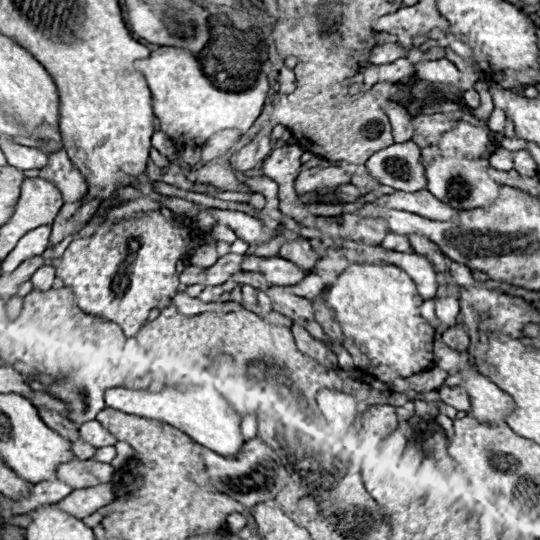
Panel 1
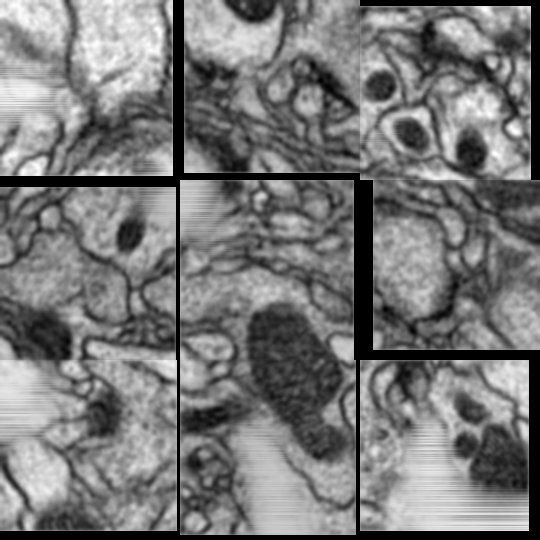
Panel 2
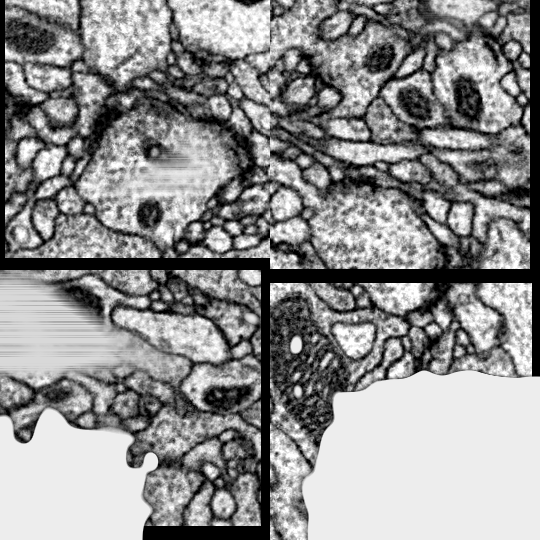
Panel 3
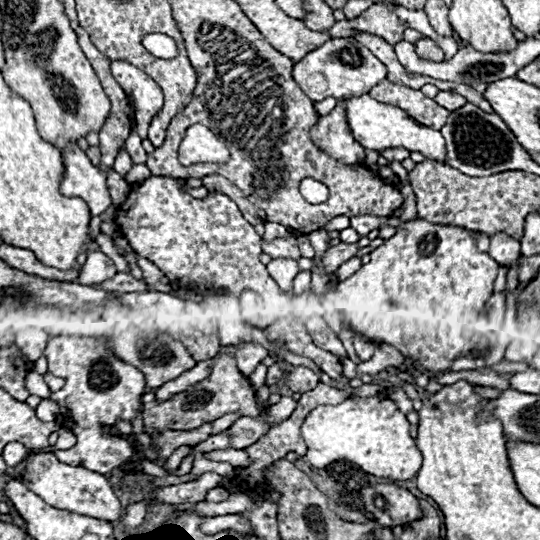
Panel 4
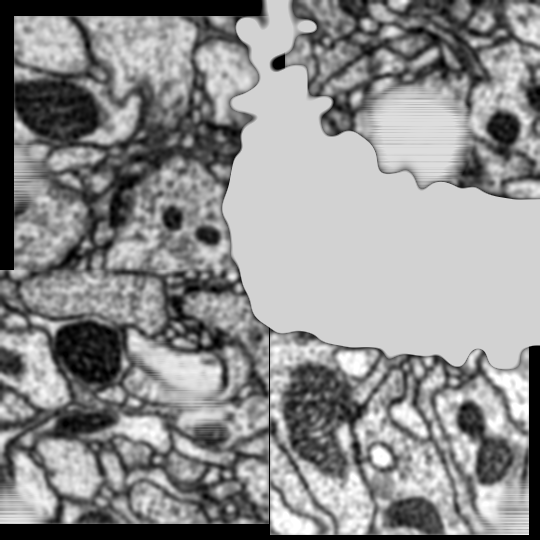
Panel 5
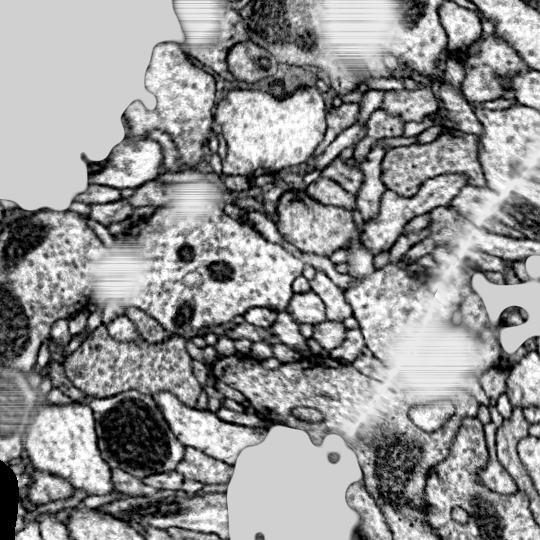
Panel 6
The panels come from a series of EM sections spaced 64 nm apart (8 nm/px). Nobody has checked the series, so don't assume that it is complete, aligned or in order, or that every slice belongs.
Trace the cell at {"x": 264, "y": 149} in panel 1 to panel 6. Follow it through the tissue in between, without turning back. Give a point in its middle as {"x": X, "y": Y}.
{"x": 323, "y": 190}

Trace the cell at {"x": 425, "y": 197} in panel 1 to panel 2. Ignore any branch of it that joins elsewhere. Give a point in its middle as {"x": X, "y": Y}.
{"x": 437, "y": 173}

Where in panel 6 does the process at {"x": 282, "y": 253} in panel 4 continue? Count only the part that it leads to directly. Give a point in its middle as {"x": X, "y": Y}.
{"x": 331, "y": 333}

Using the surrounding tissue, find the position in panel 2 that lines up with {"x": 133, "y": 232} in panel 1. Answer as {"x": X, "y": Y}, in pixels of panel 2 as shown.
{"x": 146, "y": 164}

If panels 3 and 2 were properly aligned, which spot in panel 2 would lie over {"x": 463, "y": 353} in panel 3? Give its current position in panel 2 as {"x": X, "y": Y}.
{"x": 439, "y": 365}

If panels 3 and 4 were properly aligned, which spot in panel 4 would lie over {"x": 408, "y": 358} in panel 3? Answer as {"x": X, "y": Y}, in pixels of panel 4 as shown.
{"x": 141, "y": 126}

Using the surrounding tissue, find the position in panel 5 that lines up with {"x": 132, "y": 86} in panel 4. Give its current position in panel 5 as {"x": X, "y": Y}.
{"x": 413, "y": 421}

